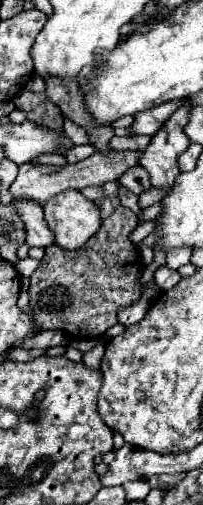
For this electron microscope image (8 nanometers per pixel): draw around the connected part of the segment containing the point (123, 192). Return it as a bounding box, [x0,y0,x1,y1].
[118,185,141,219]

